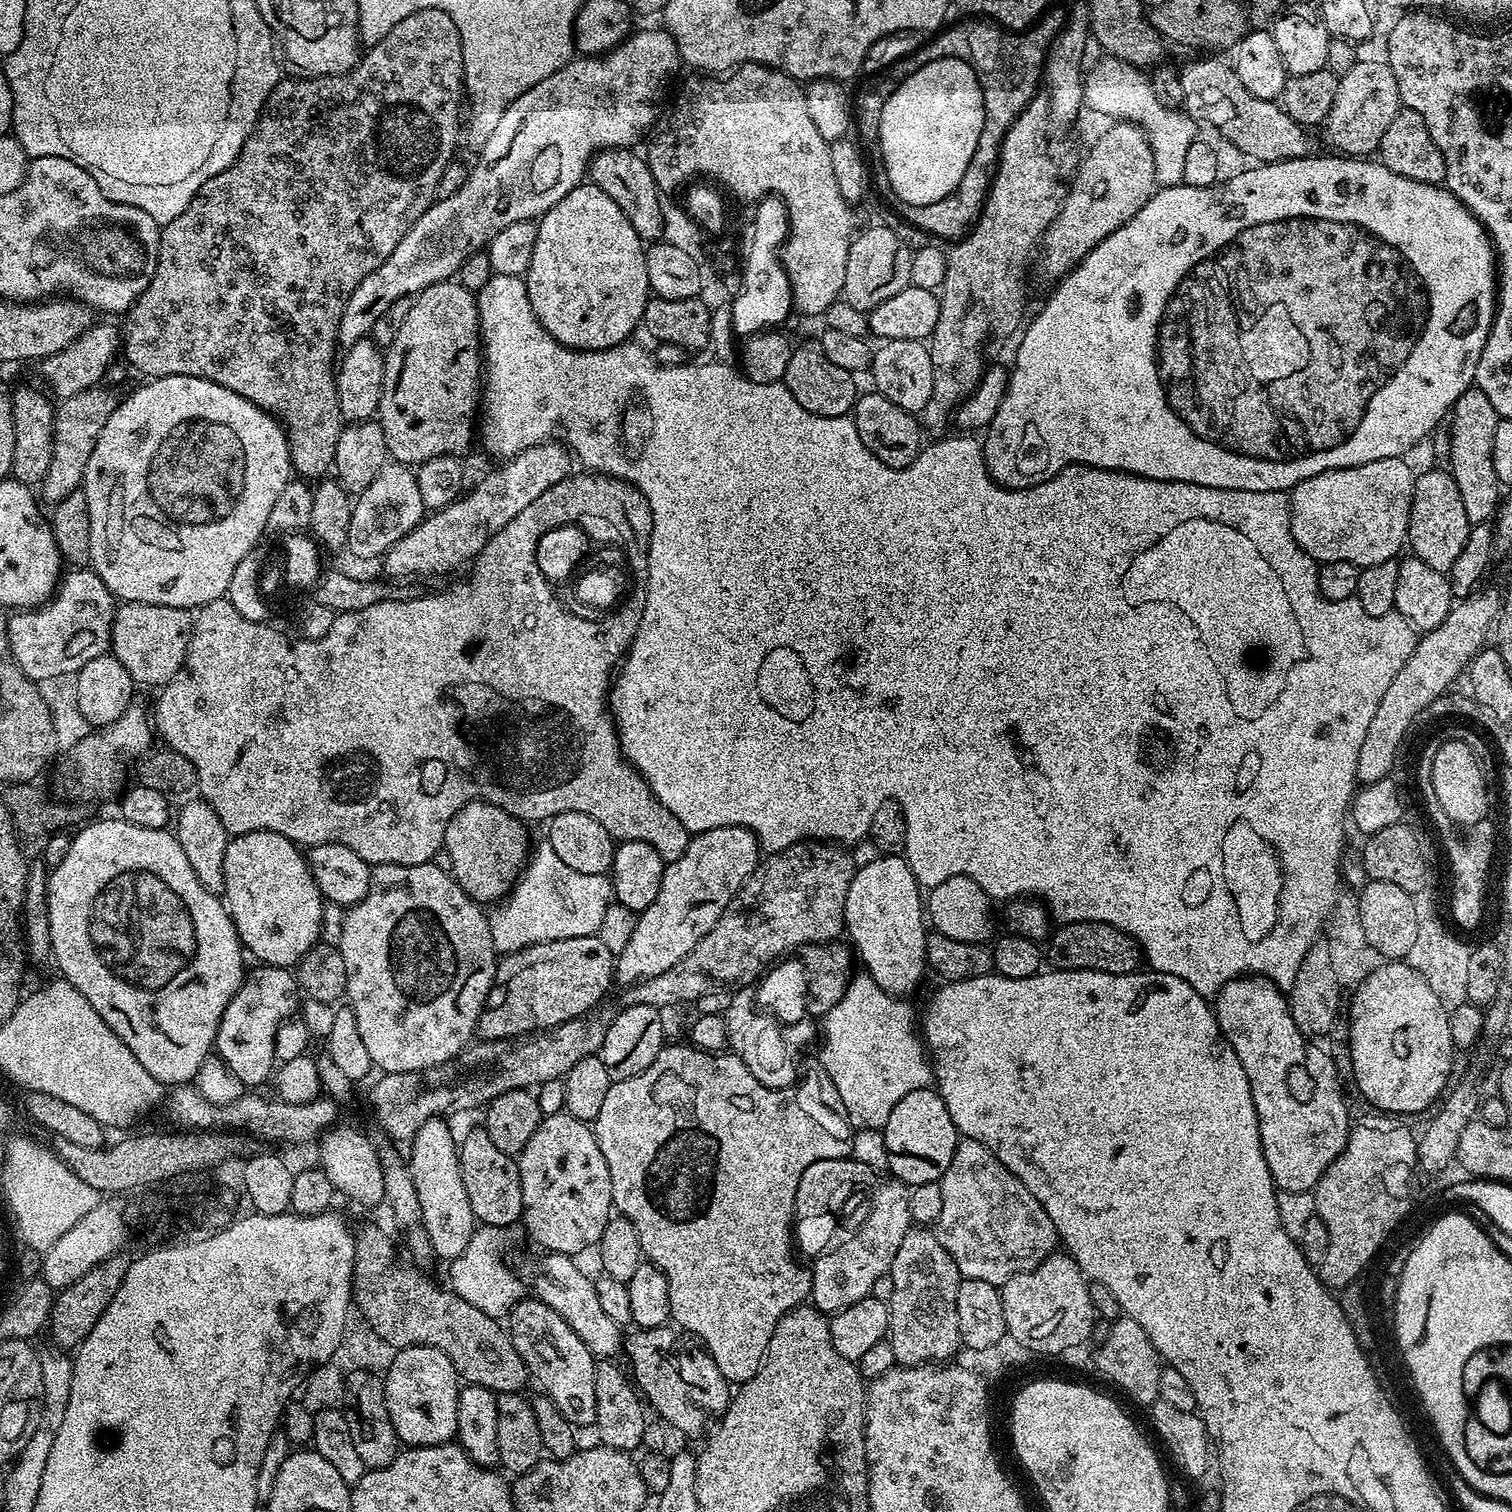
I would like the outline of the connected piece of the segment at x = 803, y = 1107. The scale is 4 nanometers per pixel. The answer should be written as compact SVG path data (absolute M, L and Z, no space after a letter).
M672 1042L665 1043L664 1047L660 1049L658 1058L654 1058L654 1062L650 1062L650 1066L646 1070L642 1070L636 1076L631 1076L625 1080L612 1081L612 1084L606 1090L606 1099L602 1102L602 1110L598 1110L598 1118L594 1122L594 1131L596 1133L596 1141L598 1142L598 1150L602 1150L602 1158L606 1158L606 1170L610 1170L610 1190L612 1191L613 1209L615 1209L619 1215L625 1216L634 1226L634 1230L638 1230L638 1242L640 1243L640 1251L643 1259L649 1264L658 1266L658 1270L662 1270L662 1274L666 1274L666 1282L670 1286L670 1310L672 1311L672 1320L675 1321L681 1329L684 1327L686 1331L693 1332L693 1334L701 1340L699 1343L703 1345L708 1355L714 1358L718 1370L729 1382L743 1382L750 1378L754 1378L754 1374L760 1369L760 1363L764 1360L764 1351L770 1342L770 1334L774 1334L774 1326L778 1326L778 1322L790 1309L797 1307L801 1302L809 1299L812 1290L812 1273L807 1267L800 1268L799 1262L796 1261L797 1253L794 1251L794 1217L796 1214L798 1178L802 1178L802 1170L806 1170L806 1166L810 1166L810 1162L818 1162L826 1158L851 1157L852 1137L854 1135L854 1130L846 1130L846 1126L830 1126L830 1124L826 1122L826 1118L830 1118L830 1116L824 1116L824 1108L822 1108L822 1104L820 1104L820 1070L810 1071L809 1076L806 1077L804 1081L801 1079L799 1082L792 1084L791 1087L767 1088L766 1085L763 1085L762 1082L755 1078L754 1074L747 1069L746 1063L740 1060L737 1055L702 1052L699 1048L692 1047L691 1043L688 1042L684 1042L684 1044L672 1044Z

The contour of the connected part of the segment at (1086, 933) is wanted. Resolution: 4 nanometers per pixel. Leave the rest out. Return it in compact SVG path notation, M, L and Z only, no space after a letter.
M1074 922L1060 924L1047 937L1046 960L1053 969L1066 970L1094 970L1106 974L1130 974L1137 971L1142 964L1140 944L1128 932L1118 930L1102 922Z

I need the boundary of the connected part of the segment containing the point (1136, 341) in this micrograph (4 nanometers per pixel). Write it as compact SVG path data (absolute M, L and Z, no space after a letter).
M1317 154L1303 160L1278 160L1264 162L1259 166L1248 166L1245 172L1232 176L1228 181L1217 183L1211 188L1199 188L1189 184L1176 184L1172 188L1161 187L1134 214L1126 226L1114 230L1086 258L1080 260L1077 268L1071 268L1066 275L1059 277L1056 289L1048 296L1048 301L1040 308L1040 313L1027 321L1023 329L1024 337L1016 348L1016 365L1012 364L1008 374L1008 386L998 412L986 427L988 437L983 437L984 461L988 473L996 483L1004 488L1029 488L1035 484L1054 478L1063 468L1071 464L1085 464L1091 468L1105 468L1111 472L1133 472L1136 476L1151 480L1177 480L1190 482L1198 486L1211 488L1229 488L1230 490L1250 490L1251 492L1288 492L1298 482L1306 478L1314 478L1314 474L1322 474L1331 468L1356 468L1366 462L1374 462L1378 458L1403 457L1419 440L1431 437L1437 431L1440 419L1447 417L1456 405L1456 399L1468 388L1473 387L1478 370L1478 358L1482 358L1482 346L1486 346L1486 338L1492 329L1492 320L1496 316L1496 293L1498 291L1498 273L1496 270L1496 254L1488 232L1476 221L1476 216L1458 202L1454 193L1447 187L1426 182L1414 182L1410 178L1402 178L1394 174L1386 165L1373 162L1368 158L1345 158L1340 154Z

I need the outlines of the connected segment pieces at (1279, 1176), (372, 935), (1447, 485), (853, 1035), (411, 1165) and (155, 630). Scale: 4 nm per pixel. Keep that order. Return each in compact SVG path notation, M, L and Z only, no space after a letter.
M1245 974L1237 980L1230 980L1228 985L1219 992L1214 1000L1214 1011L1216 1021L1220 1024L1220 1032L1228 1040L1228 1045L1238 1054L1238 1062L1242 1062L1242 1070L1246 1070L1246 1078L1250 1082L1250 1090L1254 1098L1254 1106L1258 1114L1258 1126L1260 1127L1260 1141L1262 1142L1262 1150L1266 1158L1266 1166L1272 1175L1272 1183L1282 1192L1311 1192L1315 1189L1316 1184L1322 1178L1322 1174L1326 1174L1326 1170L1330 1166L1330 1162L1334 1162L1334 1158L1338 1158L1338 1154L1342 1154L1342 1150L1348 1141L1348 1133L1350 1131L1350 1119L1348 1120L1348 1104L1344 1101L1344 1092L1340 1089L1342 1085L1342 1073L1336 1067L1335 1060L1323 1052L1321 1048L1312 1047L1306 1036L1300 1032L1298 1026L1295 1025L1294 1018L1291 1017L1291 1010L1286 1001L1286 996L1281 989L1268 981L1264 976L1255 974Z
M429 862L418 866L402 866L401 864L378 864L372 868L372 881L368 887L366 898L351 905L340 924L340 940L338 947L342 954L342 962L346 962L346 1004L354 1010L354 1019L358 1022L358 1034L362 1034L362 1043L370 1053L373 1065L381 1073L409 1072L410 1070L426 1070L430 1066L438 1066L442 1062L452 1060L469 1047L474 1036L474 1029L479 1025L480 1013L484 1011L484 1003L488 1001L488 991L496 979L498 950L492 941L488 916L485 909L470 899L462 890L447 867L439 868L439 863Z
M1432 468L1416 476L1406 544L1411 555L1426 562L1426 566L1448 574L1454 562L1458 562L1462 546L1466 546L1470 525L1462 506L1462 494L1458 494L1456 479L1452 477L1451 471L1441 468Z
M867 974L853 975L848 981L848 989L842 994L838 1006L830 1010L822 1020L822 1040L819 1067L832 1080L836 1097L844 1108L844 1114L853 1129L874 1128L882 1130L886 1126L886 1118L890 1118L890 1110L911 1094L913 1090L929 1087L934 1080L934 1068L926 1055L926 1045L918 1031L918 1016L912 1013L907 999L891 996L884 992Z
M444 1118L427 1120L412 1136L412 1157L406 1160L408 1172L413 1178L421 1207L421 1222L433 1253L445 1262L451 1262L470 1246L470 1238L477 1231L478 1221L470 1210L470 1198L466 1198L466 1186L462 1186L460 1149L457 1137L452 1137L452 1128Z
M133 600L121 603L114 614L112 623L112 646L111 655L126 666L126 674L130 674L133 685L145 684L148 688L159 690L178 674L182 662L186 658L186 650L190 646L192 637L193 613L186 608L175 608L174 606L158 606L146 602L134 602Z

